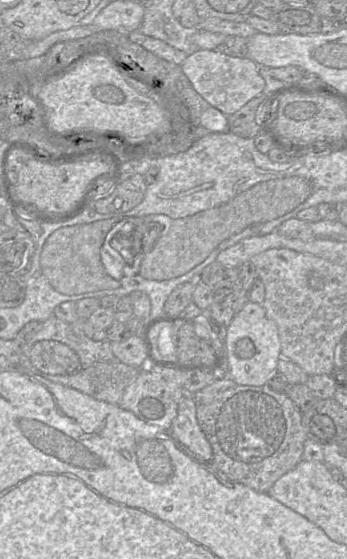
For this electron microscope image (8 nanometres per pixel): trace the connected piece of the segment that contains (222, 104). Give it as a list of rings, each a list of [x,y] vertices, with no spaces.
[[[196,50],[181,64],[194,90],[225,115],[232,115],[248,101],[260,95],[265,81],[256,62],[246,56],[231,56],[217,50]]]

